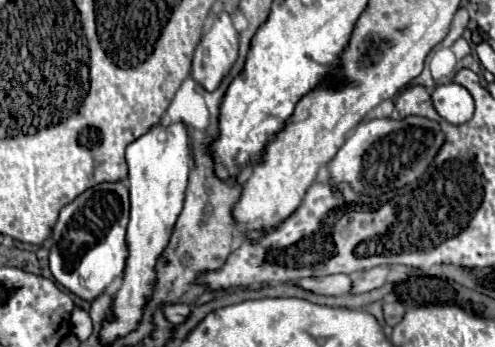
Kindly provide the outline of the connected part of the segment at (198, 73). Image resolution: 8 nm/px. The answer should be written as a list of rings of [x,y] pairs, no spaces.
[[[222,11],[208,25],[202,35],[194,59],[192,59],[192,77],[206,91],[214,91],[222,77],[228,73],[232,63],[238,57],[238,31],[232,25],[230,13]]]

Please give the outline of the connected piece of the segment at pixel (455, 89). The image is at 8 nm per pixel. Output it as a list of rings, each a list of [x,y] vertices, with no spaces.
[[[456,83],[438,85],[432,91],[432,105],[436,113],[446,119],[450,125],[464,125],[474,115],[474,99],[472,95]]]

